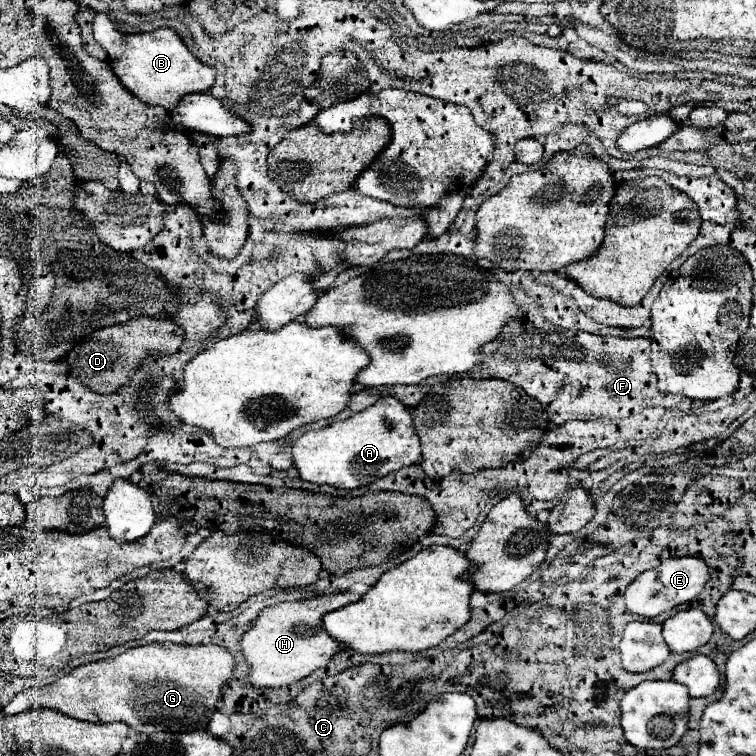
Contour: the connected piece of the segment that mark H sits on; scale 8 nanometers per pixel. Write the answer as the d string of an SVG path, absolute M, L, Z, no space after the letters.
M334 592L334 594L320 594L306 600L282 602L262 610L254 626L242 636L242 654L250 664L250 682L260 688L282 688L294 682L300 682L308 674L318 668L324 668L328 660L340 650L340 642L328 636L322 624L322 616L334 612L342 606L358 602L362 594L356 592Z

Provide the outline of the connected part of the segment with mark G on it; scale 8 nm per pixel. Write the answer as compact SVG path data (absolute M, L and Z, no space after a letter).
M148 644L128 648L116 658L78 666L50 686L28 688L10 700L2 714L12 716L28 708L50 708L84 722L124 722L144 734L206 730L222 688L234 678L234 668L236 658L224 646Z

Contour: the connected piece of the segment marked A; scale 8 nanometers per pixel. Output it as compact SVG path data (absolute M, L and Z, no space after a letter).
M392 396L380 398L374 406L348 420L334 422L322 430L310 430L292 444L292 466L302 480L344 490L366 486L372 478L386 476L418 462L420 440L412 428L412 418L406 406Z

